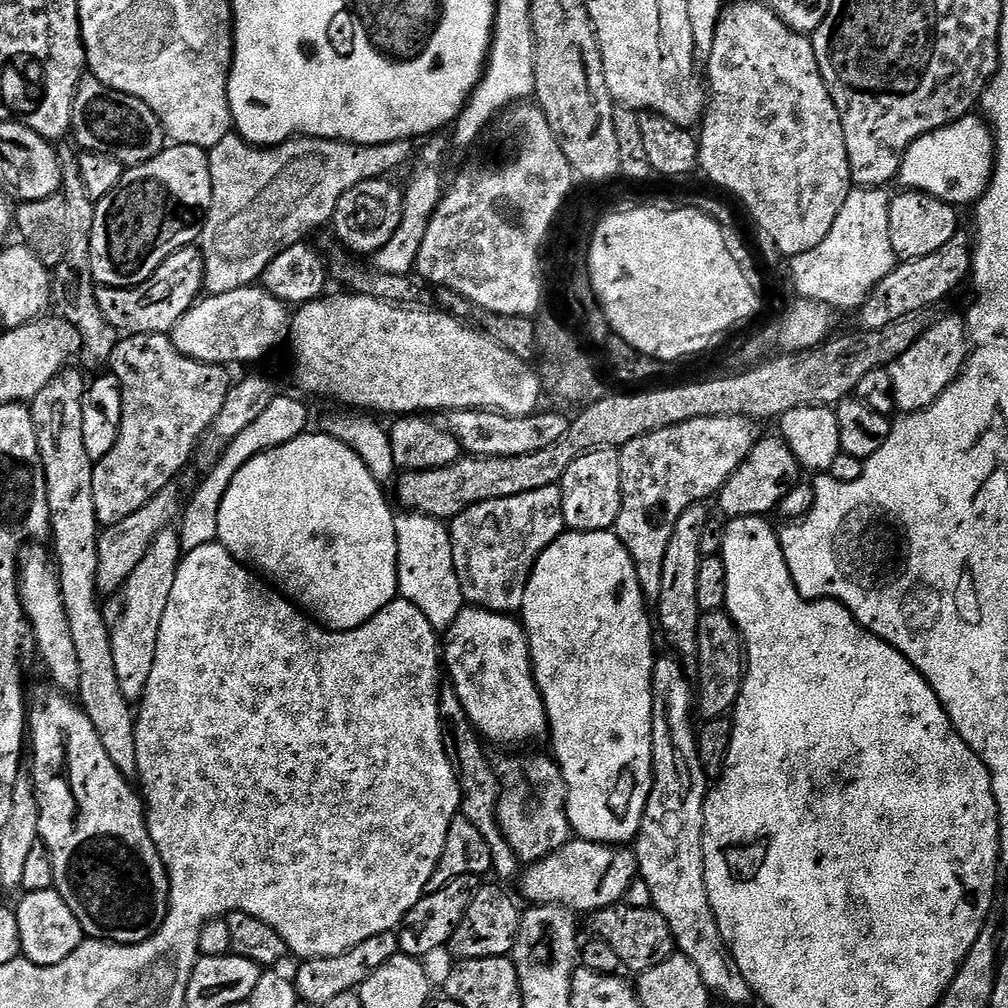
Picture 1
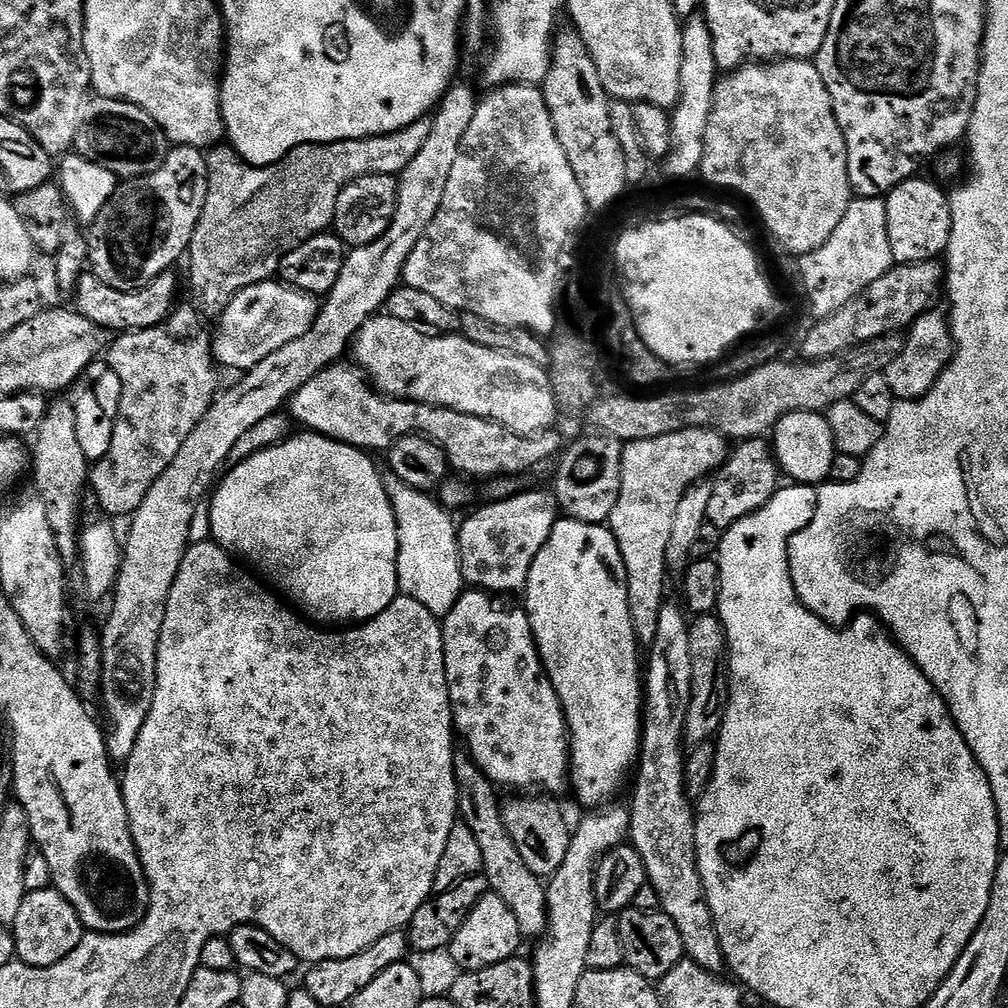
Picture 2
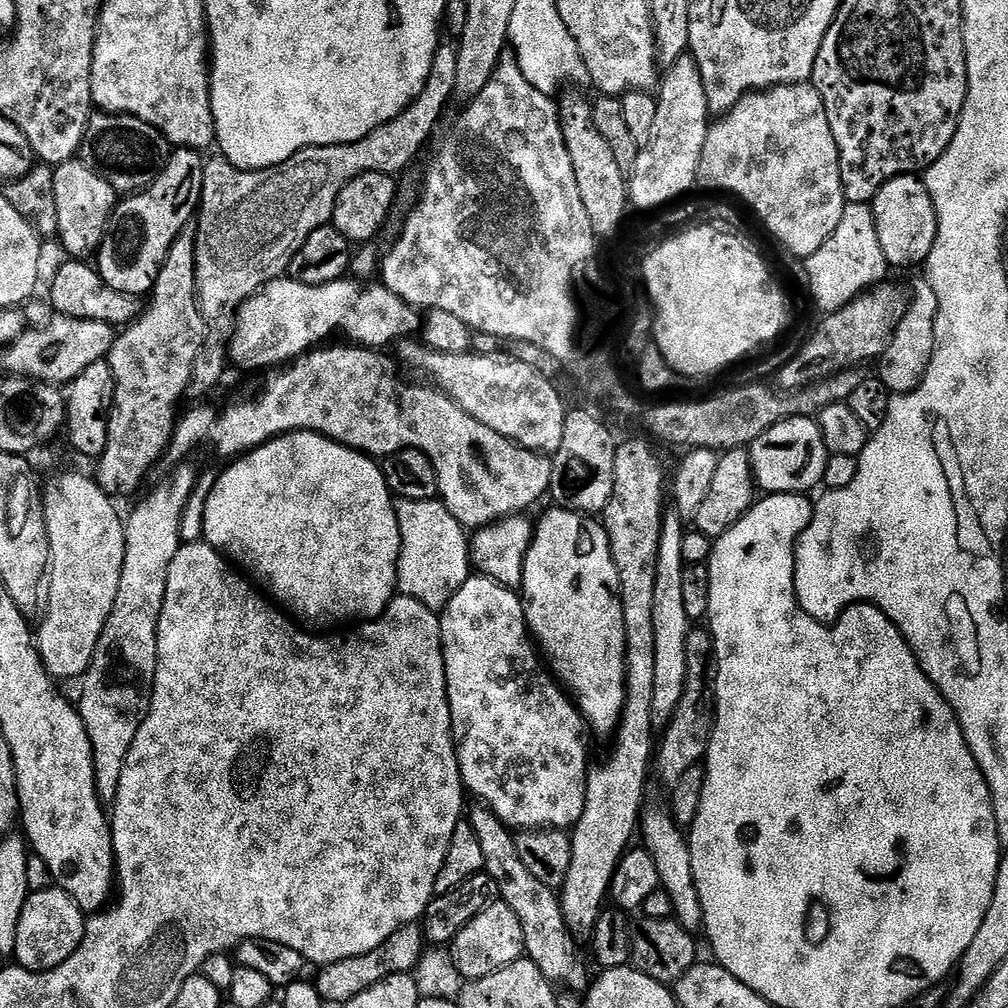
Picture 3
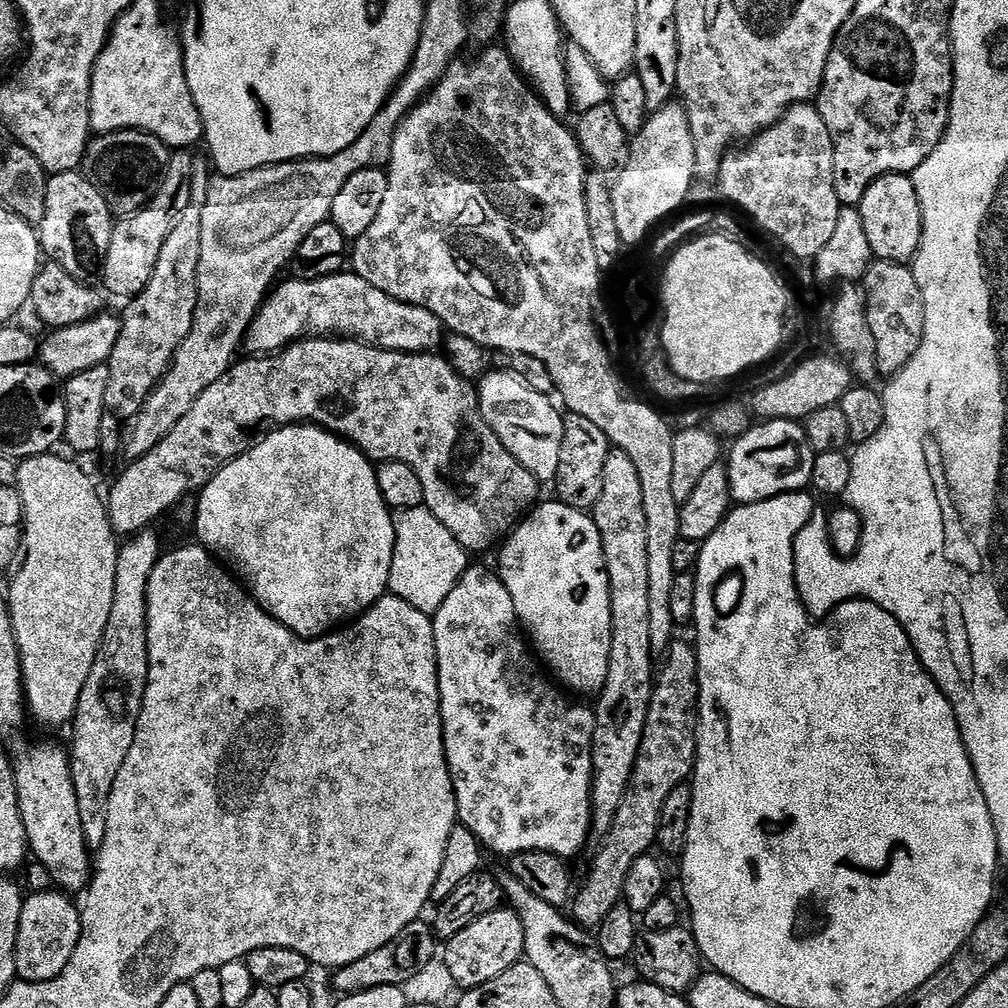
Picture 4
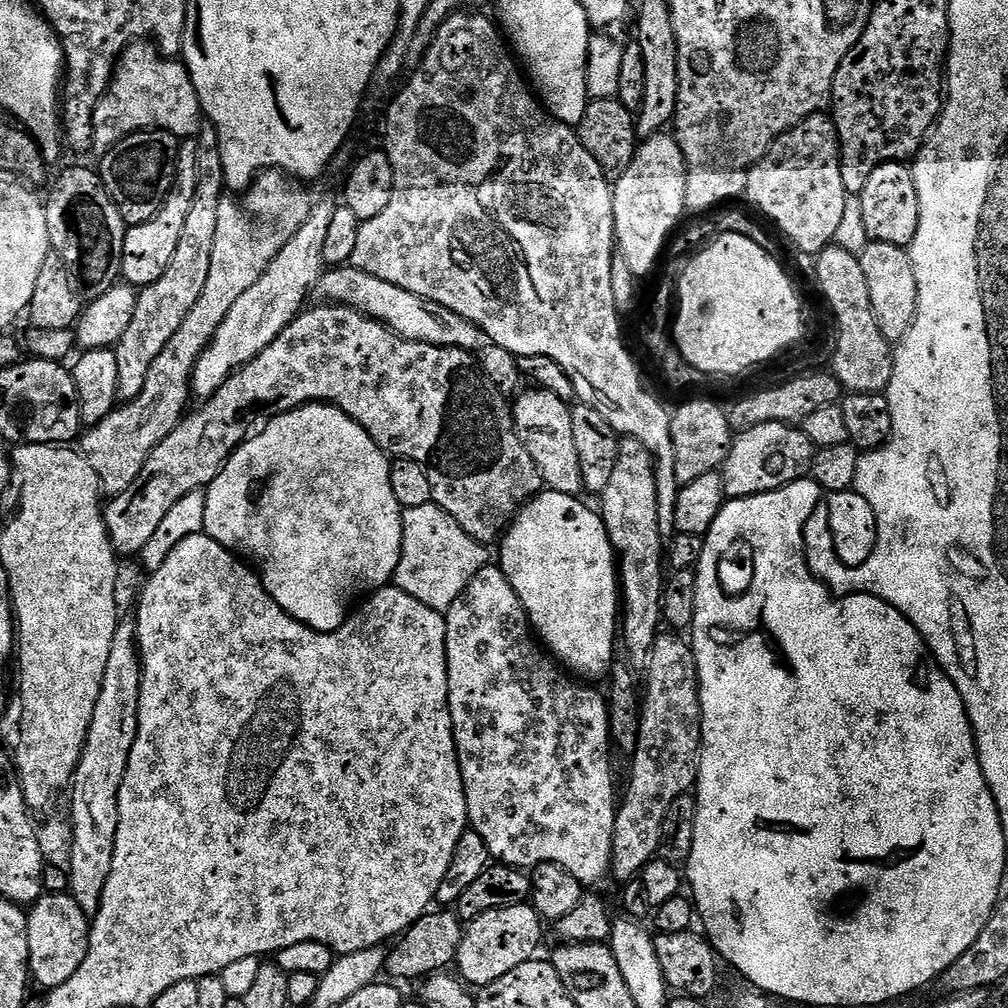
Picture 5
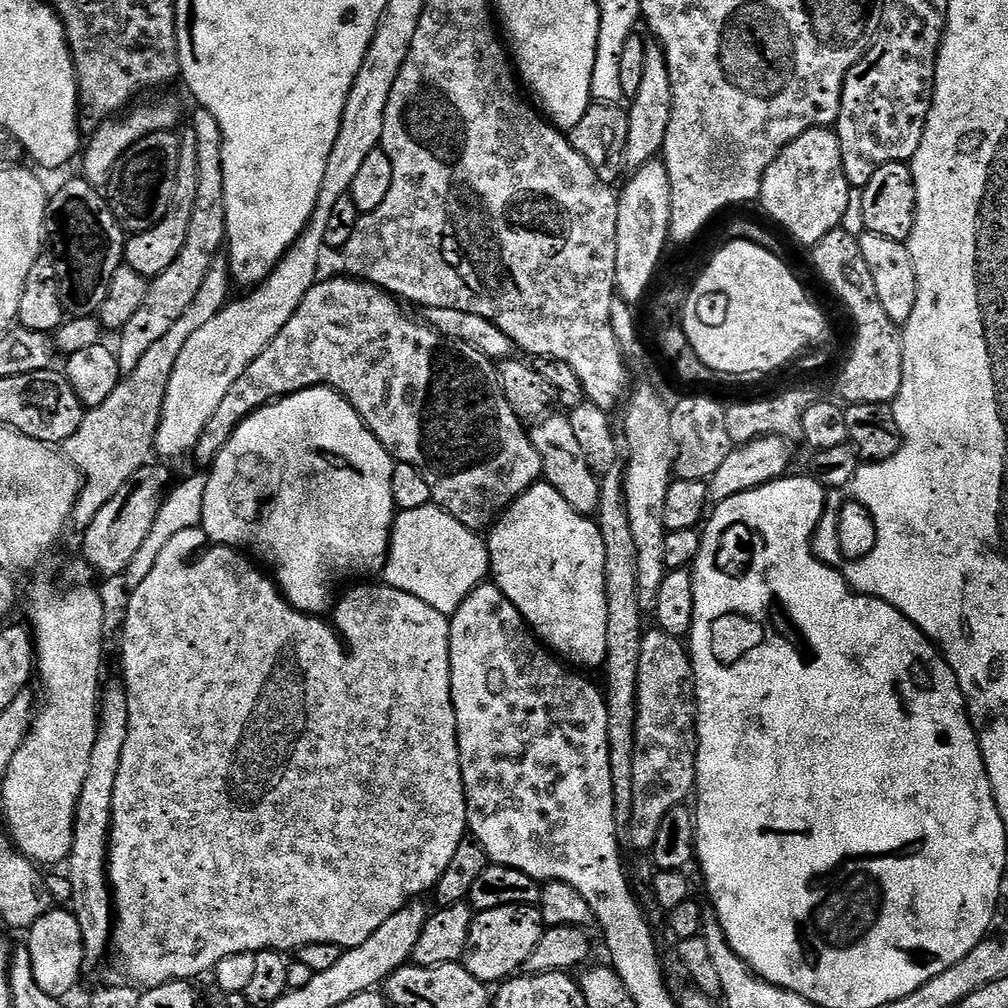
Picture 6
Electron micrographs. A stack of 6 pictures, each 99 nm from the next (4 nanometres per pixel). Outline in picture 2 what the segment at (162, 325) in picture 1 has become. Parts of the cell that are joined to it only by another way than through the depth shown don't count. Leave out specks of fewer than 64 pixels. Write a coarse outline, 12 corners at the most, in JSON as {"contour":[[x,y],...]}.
{"contour":[[175,271],[114,290],[81,276],[75,311],[112,334],[163,324],[177,307]]}

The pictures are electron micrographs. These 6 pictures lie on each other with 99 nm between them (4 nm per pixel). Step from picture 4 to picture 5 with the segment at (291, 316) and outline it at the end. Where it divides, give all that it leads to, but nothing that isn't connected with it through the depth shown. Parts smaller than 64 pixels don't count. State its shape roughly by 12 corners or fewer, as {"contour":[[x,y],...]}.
{"contour":[[351,266],[329,267],[321,301],[357,308],[404,340],[473,354],[466,318]]}

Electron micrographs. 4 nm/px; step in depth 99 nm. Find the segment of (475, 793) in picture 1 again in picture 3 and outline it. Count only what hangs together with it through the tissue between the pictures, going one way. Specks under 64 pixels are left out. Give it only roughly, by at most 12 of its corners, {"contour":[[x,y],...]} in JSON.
{"contour":[[488,808],[466,820],[484,871],[522,922],[527,959],[587,989],[588,968],[559,895],[518,858],[513,829]]}

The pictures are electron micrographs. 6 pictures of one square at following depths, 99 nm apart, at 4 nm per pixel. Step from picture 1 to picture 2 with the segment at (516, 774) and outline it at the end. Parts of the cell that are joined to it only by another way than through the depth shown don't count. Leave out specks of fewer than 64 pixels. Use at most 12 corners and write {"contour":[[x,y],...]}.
{"contour":[[559,799],[503,801],[504,825],[522,862],[551,878],[573,829]]}

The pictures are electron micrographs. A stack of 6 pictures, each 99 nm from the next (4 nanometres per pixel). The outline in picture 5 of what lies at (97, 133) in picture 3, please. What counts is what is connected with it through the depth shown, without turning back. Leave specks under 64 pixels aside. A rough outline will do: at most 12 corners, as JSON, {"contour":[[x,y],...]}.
{"contour":[[135,132],[99,157],[125,225],[150,222],[176,181],[181,141]]}

